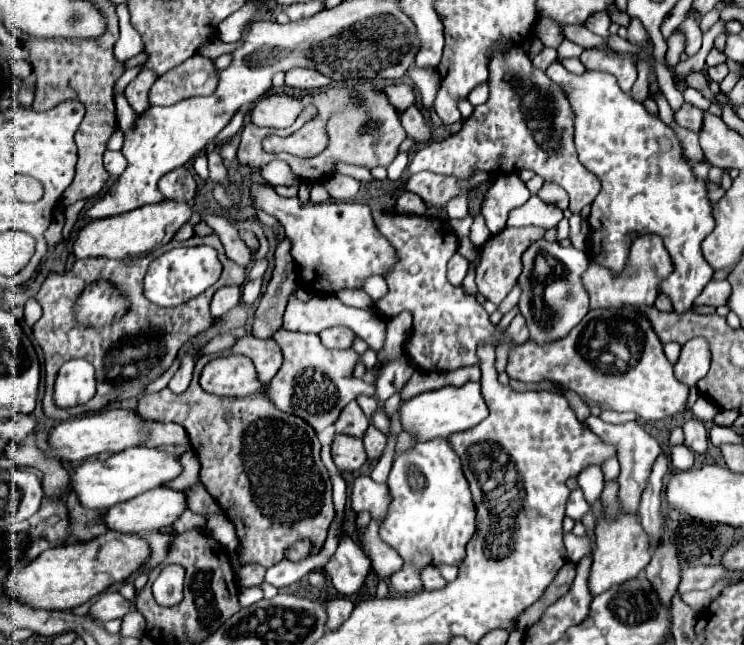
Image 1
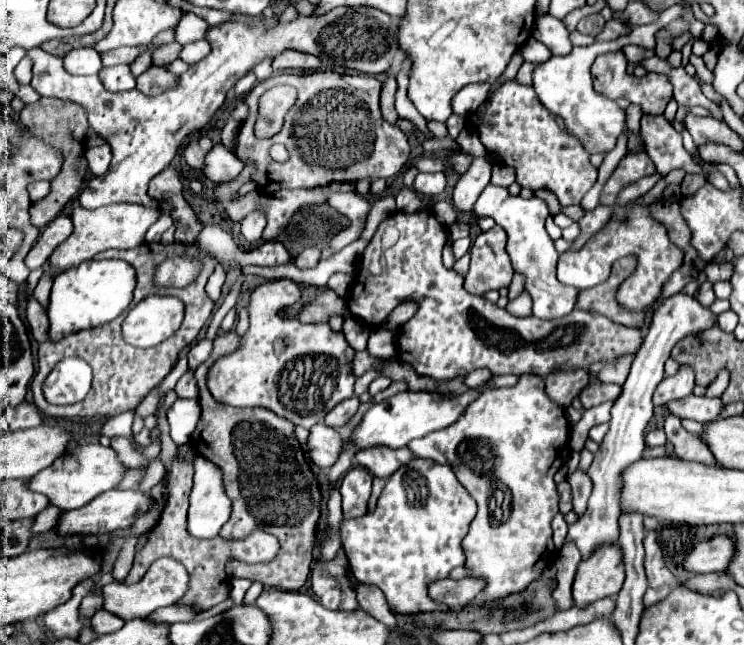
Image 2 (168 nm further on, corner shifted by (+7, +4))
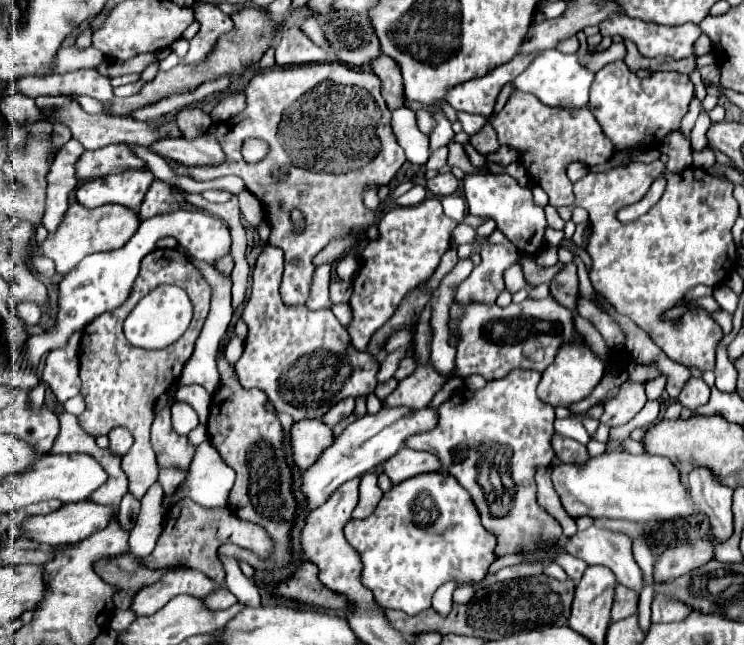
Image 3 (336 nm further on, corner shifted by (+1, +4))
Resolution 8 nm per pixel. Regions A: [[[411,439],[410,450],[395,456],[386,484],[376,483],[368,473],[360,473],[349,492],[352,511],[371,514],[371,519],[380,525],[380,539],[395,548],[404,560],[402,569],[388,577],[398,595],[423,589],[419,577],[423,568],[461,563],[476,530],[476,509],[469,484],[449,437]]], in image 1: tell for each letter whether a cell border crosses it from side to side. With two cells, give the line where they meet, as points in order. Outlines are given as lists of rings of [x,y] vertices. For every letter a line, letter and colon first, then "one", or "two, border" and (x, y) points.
A: two, border (386, 484), (391, 498), (386, 515), (380, 522), (380, 525)

